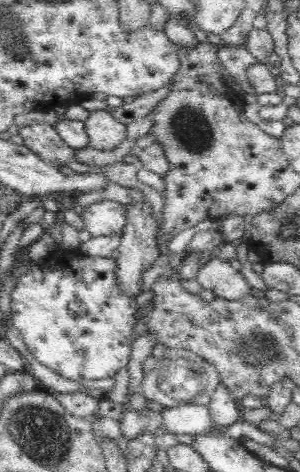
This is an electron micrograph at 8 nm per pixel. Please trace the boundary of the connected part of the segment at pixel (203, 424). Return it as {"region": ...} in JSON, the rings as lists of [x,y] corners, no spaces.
{"region":[[[184,404],[183,406],[166,408],[163,413],[164,427],[169,433],[186,432],[191,435],[208,430],[211,417],[208,406]]]}

